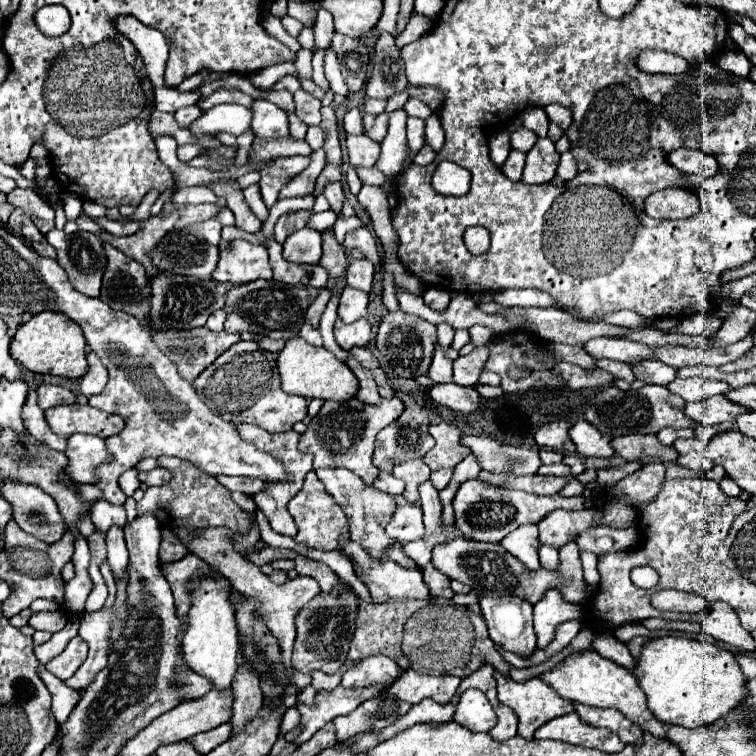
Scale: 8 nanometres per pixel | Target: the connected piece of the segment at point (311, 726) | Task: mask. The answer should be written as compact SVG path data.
M338 686L332 692L316 692L316 704L306 706L306 704L296 704L300 712L300 734L292 740L292 744L304 744L318 732L326 722L334 720L336 716L350 714L356 706L360 706L364 700L370 700L376 692L380 692L378 686L370 688L360 688L360 690L346 690Z

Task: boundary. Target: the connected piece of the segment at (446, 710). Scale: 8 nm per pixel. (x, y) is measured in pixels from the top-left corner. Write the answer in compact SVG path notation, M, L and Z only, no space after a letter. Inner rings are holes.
M422 700L420 704L414 704L408 710L408 714L400 716L400 720L386 726L384 730L376 730L374 734L380 742L386 742L392 736L398 736L400 732L404 732L420 722L442 722L442 724L452 722L454 708L456 708L456 700L452 700L452 704L434 704L434 700Z

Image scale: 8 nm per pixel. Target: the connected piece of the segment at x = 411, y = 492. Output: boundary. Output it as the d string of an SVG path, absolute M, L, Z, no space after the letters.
M418 458L418 460L398 464L394 468L394 476L406 482L406 490L402 496L406 498L406 502L414 504L418 502L418 486L430 478L430 468L424 464L422 458Z

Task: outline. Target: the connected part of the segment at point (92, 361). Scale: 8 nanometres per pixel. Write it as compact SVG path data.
M90 352L90 354L88 354L88 372L86 372L86 376L82 378L82 384L80 384L82 394L84 394L86 398L96 396L96 394L100 394L100 392L104 390L106 382L108 382L108 372L106 372L106 368L102 366L100 358L98 358L94 352Z

